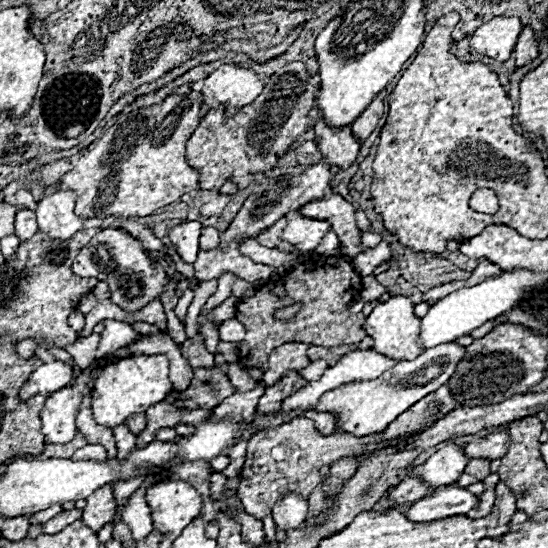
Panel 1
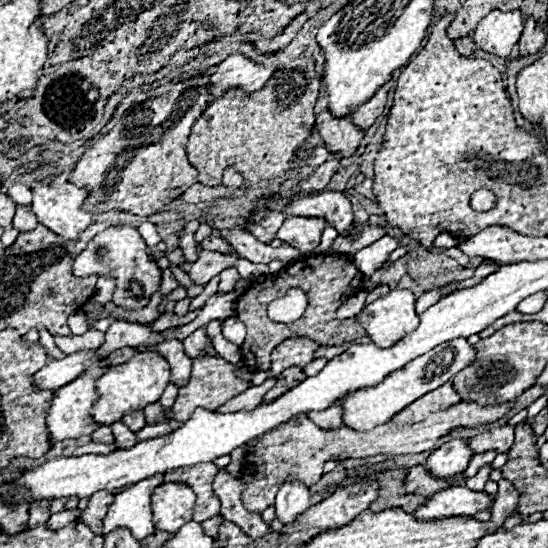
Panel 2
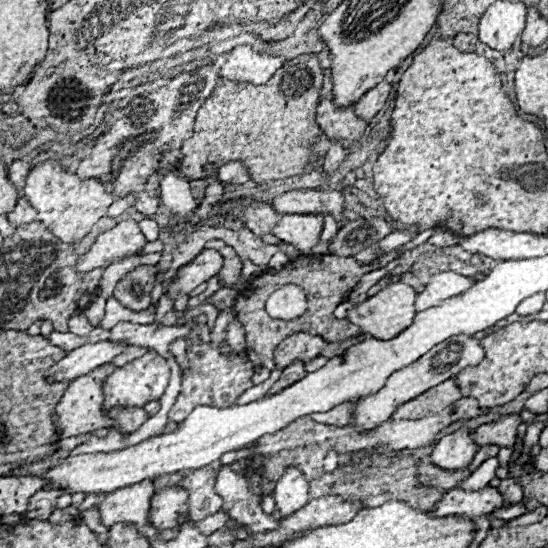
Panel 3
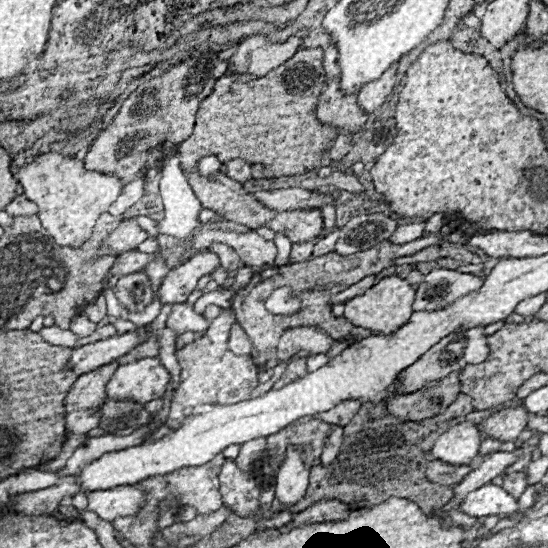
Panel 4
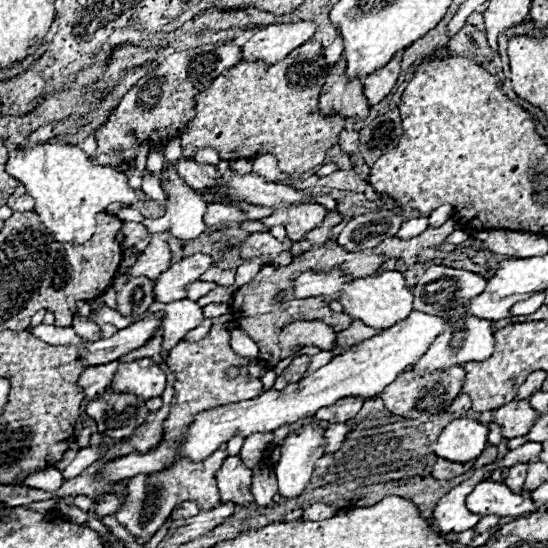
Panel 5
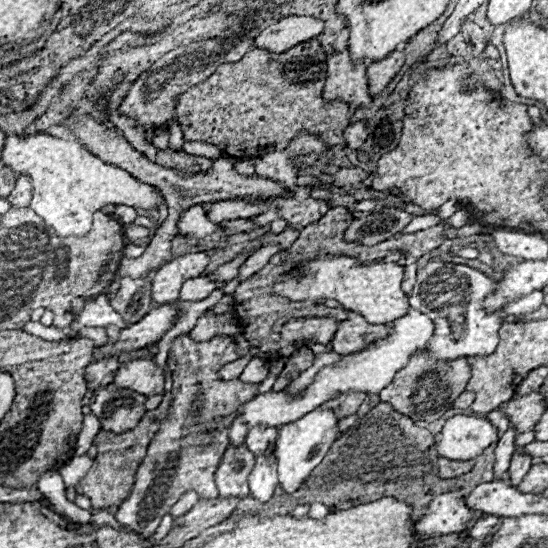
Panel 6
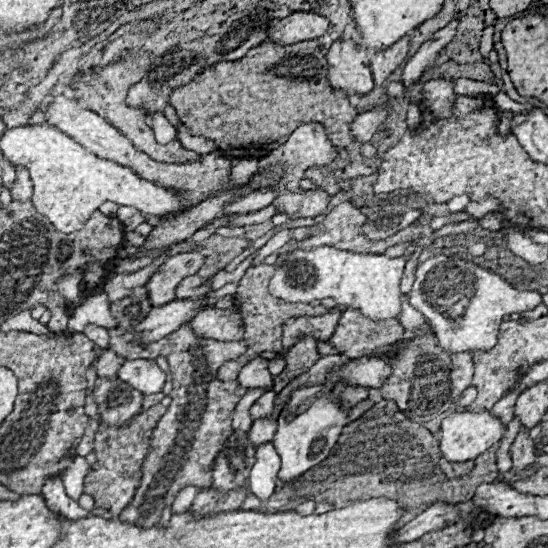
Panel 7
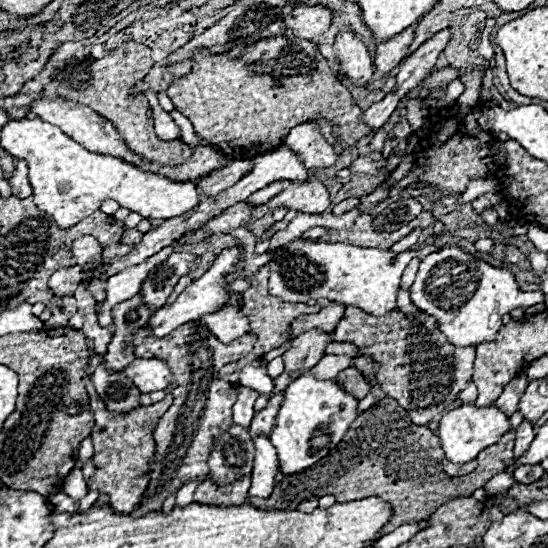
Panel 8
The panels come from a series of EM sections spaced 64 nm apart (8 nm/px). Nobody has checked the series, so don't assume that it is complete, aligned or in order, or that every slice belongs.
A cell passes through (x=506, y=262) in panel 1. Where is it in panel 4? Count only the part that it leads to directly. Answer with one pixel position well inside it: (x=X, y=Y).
(x=499, y=245)

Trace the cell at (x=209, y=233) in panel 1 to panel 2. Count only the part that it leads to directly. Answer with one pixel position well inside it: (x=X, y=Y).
(x=212, y=243)

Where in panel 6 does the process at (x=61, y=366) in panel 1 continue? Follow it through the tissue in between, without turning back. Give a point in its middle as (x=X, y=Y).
(x=151, y=329)

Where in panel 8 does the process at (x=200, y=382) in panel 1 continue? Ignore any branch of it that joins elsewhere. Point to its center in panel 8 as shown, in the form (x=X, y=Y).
(x=202, y=411)

